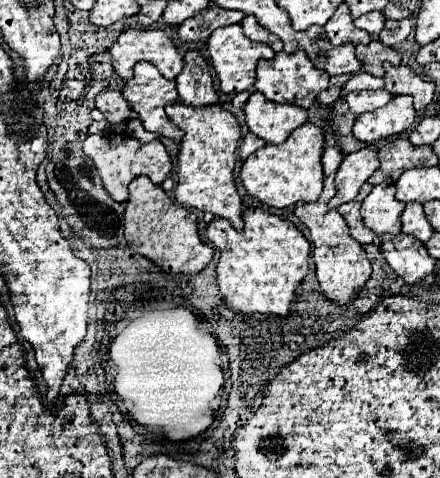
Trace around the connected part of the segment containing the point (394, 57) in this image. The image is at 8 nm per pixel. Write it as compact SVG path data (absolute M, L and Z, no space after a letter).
M371 41L369 45L359 45L357 47L357 57L363 63L363 71L383 77L385 69L383 63L389 61L391 65L399 65L401 63L401 55L393 49L383 45L381 41Z

